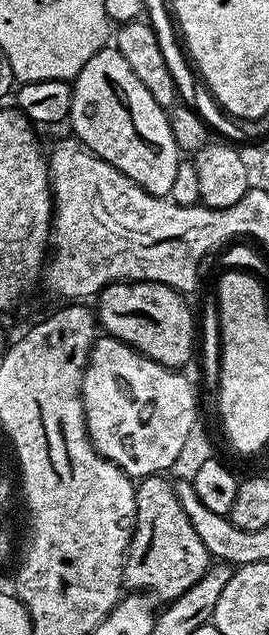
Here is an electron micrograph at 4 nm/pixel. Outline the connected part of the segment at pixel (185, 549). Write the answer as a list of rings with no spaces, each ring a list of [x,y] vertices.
[[[163,474],[142,477],[135,489],[135,526],[131,534],[131,545],[127,548],[127,558],[123,566],[123,583],[128,589],[142,590],[154,594],[163,602],[176,600],[189,590],[191,584],[196,584],[209,567],[209,555],[201,539],[197,536],[193,525],[186,517],[181,502],[175,493],[175,485]]]

